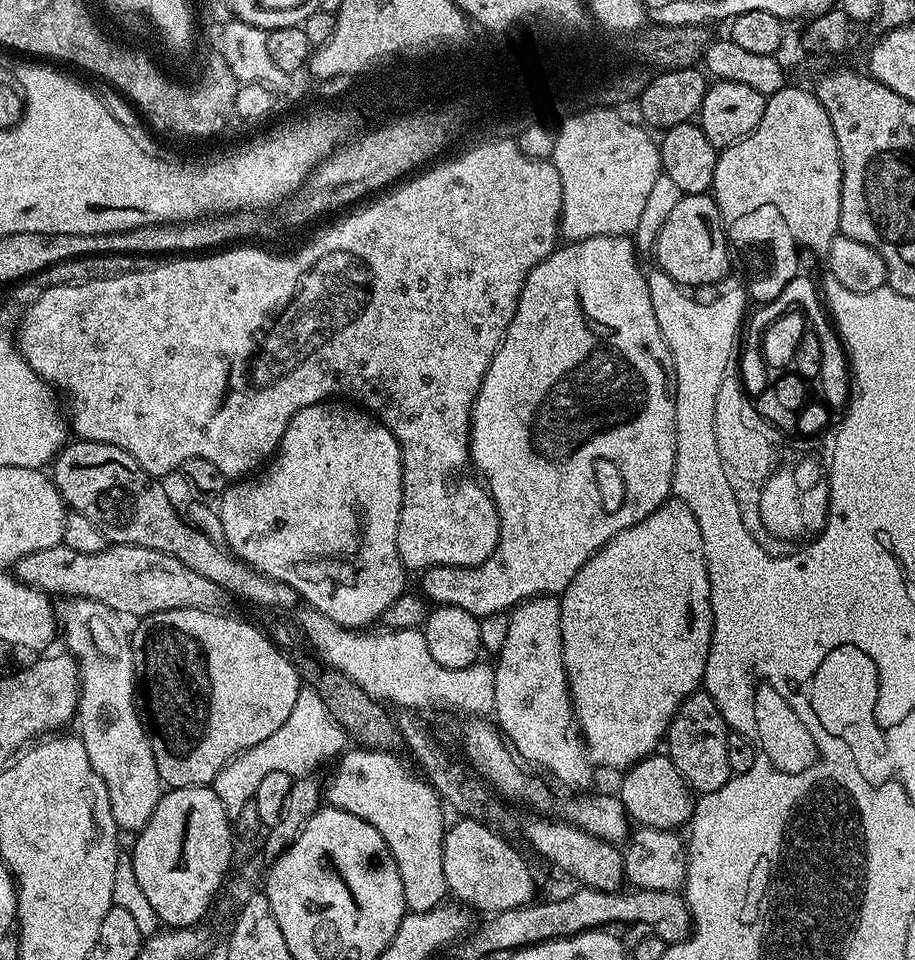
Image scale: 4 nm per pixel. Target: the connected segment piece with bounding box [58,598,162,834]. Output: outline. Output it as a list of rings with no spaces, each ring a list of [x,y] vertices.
[[[68,598],[63,604],[64,609],[61,607],[58,612],[58,620],[62,625],[62,640],[64,636],[64,644],[68,647],[65,649],[76,659],[80,677],[78,735],[86,746],[86,758],[90,758],[90,766],[94,766],[94,770],[106,786],[106,794],[110,794],[110,811],[114,814],[117,829],[124,831],[125,828],[129,834],[135,834],[146,826],[146,822],[150,822],[150,814],[154,814],[154,806],[158,806],[162,795],[162,781],[156,759],[150,750],[148,736],[144,732],[144,724],[140,721],[132,638],[129,629],[124,629],[125,617],[110,610],[110,606],[102,606],[102,602]]]

